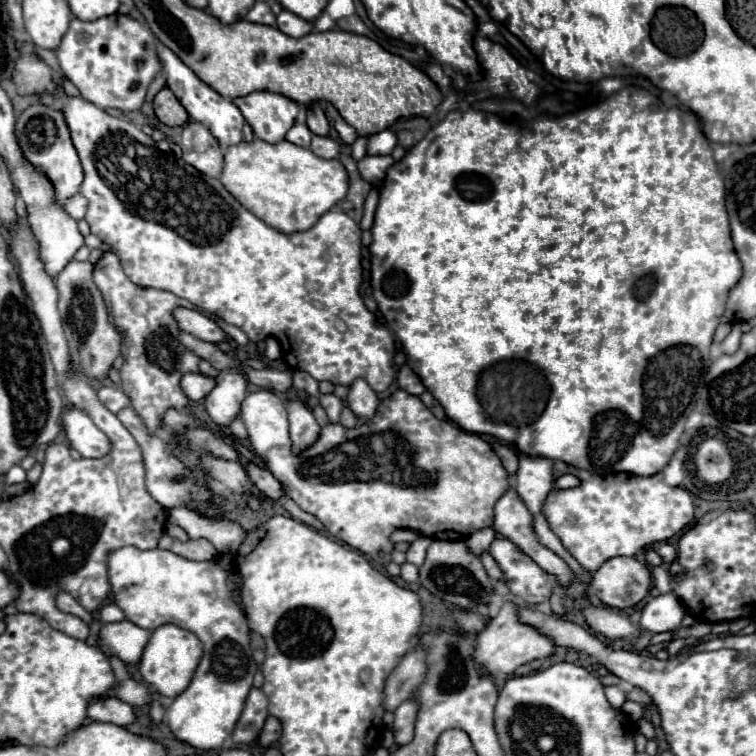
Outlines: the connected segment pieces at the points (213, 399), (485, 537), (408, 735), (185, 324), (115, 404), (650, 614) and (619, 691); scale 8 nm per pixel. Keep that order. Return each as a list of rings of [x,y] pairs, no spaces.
[[[221,372],[217,386],[205,398],[205,408],[211,420],[219,426],[231,426],[231,422],[241,414],[241,402],[247,396],[245,376],[241,372]]]
[[[481,528],[477,530],[473,536],[469,536],[465,540],[469,552],[473,552],[475,556],[481,556],[489,550],[489,544],[495,540],[495,530],[493,528]]]
[[[413,700],[403,702],[395,710],[395,722],[393,722],[393,738],[395,744],[409,744],[413,740],[413,724],[417,718],[417,704]]]
[[[177,308],[175,310],[175,320],[179,322],[179,328],[183,332],[189,332],[189,334],[193,334],[199,340],[213,342],[213,344],[219,344],[219,342],[227,340],[227,334],[217,326],[217,322],[213,322],[211,318],[203,316],[197,310]]]
[[[103,386],[103,388],[97,390],[97,396],[99,396],[99,400],[101,400],[111,412],[115,412],[115,414],[117,414],[121,408],[129,408],[129,406],[131,406],[129,396],[125,396],[125,392],[123,392],[121,388],[107,388],[107,386]]]
[[[671,592],[671,594],[661,594],[657,598],[653,598],[641,612],[641,628],[651,632],[651,634],[659,634],[659,632],[673,632],[681,626],[681,620],[685,616],[683,604],[679,602],[679,598]]]
[[[605,686],[605,696],[615,710],[619,710],[627,702],[627,692],[619,686]]]

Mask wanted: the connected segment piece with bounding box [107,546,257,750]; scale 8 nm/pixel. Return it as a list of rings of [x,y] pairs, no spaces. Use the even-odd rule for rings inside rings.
[[[135,546],[109,552],[107,568],[115,604],[125,612],[129,622],[147,630],[177,624],[201,640],[201,664],[187,690],[173,698],[165,714],[175,738],[197,750],[221,748],[233,732],[257,672],[249,648],[249,626],[241,608],[231,600],[227,572],[217,560],[193,562],[167,550],[139,550]]]

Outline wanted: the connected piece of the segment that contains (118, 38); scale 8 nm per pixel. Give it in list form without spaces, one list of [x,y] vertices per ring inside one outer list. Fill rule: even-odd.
[[[105,16],[93,22],[73,18],[67,34],[57,48],[61,72],[77,86],[81,98],[99,108],[117,108],[123,112],[139,110],[147,90],[157,74],[161,60],[157,56],[157,38],[139,20],[131,16]]]

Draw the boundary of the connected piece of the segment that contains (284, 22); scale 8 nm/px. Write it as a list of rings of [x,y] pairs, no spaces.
[[[281,10],[281,14],[277,14],[277,28],[279,28],[283,34],[291,36],[291,38],[301,38],[301,36],[305,36],[305,34],[311,32],[313,24],[301,20],[299,16],[295,16],[295,14],[289,12],[289,10]]]

